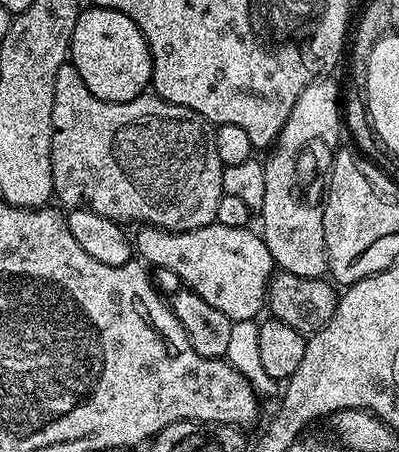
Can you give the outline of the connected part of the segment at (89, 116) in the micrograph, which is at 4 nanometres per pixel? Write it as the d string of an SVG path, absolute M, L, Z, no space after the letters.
M71 64L62 65L58 68L57 79L54 81L53 116L52 116L52 166L53 166L53 188L55 197L60 197L59 205L64 208L84 208L98 212L98 216L106 216L112 222L129 224L128 222L140 222L136 224L147 224L158 226L169 232L182 230L197 230L203 226L211 226L216 221L218 212L218 200L220 199L224 185L222 176L224 167L218 160L218 148L216 147L216 136L214 126L202 115L192 111L188 107L179 106L176 103L165 102L157 96L141 96L136 98L136 106L131 102L103 102L98 96L86 88L82 76L78 76L75 66Z

